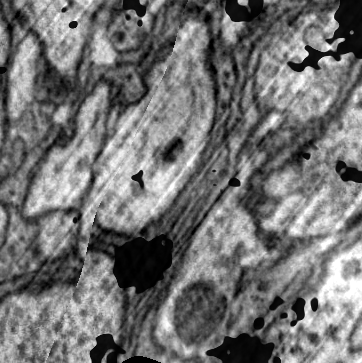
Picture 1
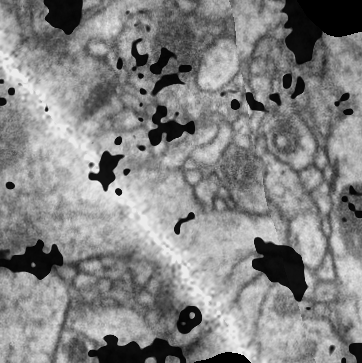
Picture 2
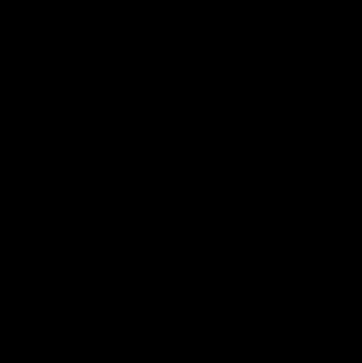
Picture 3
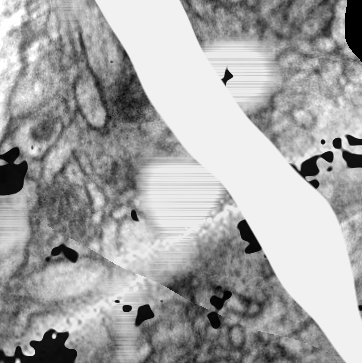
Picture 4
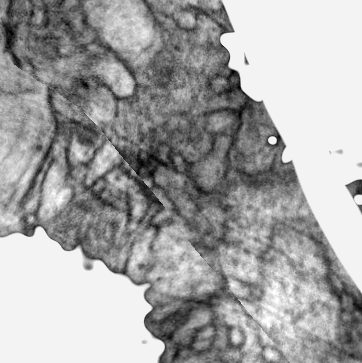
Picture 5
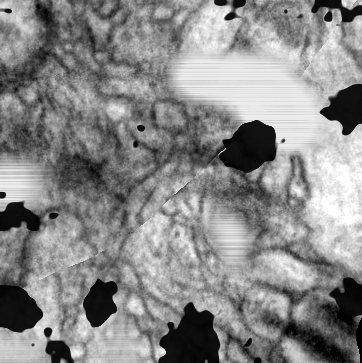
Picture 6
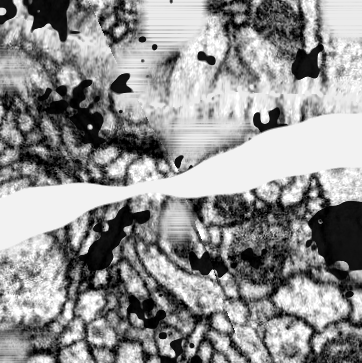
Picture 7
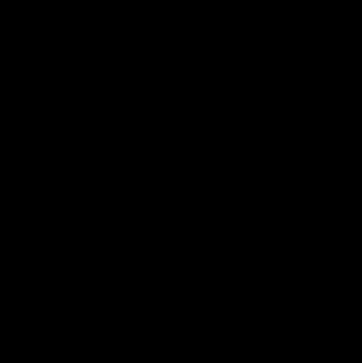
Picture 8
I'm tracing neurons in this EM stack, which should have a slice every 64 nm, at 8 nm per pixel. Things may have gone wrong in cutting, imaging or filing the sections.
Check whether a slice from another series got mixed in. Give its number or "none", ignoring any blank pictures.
1

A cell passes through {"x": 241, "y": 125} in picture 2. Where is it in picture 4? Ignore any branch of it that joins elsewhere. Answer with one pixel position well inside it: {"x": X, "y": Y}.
{"x": 74, "y": 172}

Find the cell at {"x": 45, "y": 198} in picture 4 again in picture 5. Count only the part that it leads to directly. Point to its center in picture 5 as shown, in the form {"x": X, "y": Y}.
{"x": 89, "y": 231}

